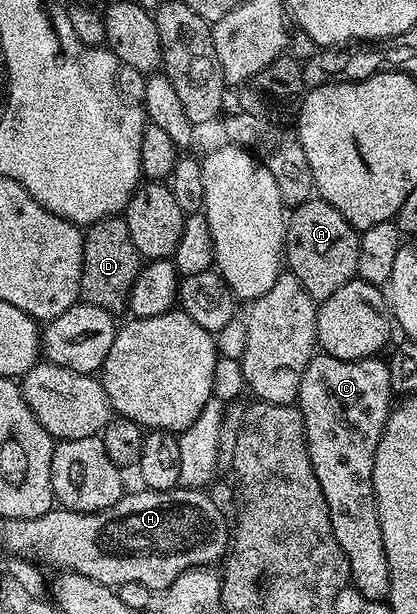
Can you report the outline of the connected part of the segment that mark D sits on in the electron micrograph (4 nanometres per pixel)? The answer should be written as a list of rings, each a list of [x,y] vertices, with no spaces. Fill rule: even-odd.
[[[122,215],[106,216],[104,220],[99,220],[96,224],[90,225],[82,233],[83,238],[83,269],[81,270],[81,286],[79,295],[84,301],[93,306],[101,306],[109,310],[112,314],[119,314],[127,308],[127,299],[131,297],[131,287],[137,278],[141,267],[141,257],[137,246],[129,238],[129,226]]]

